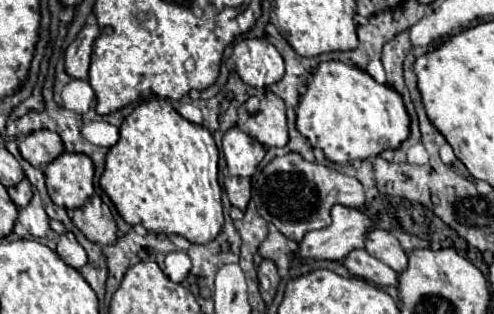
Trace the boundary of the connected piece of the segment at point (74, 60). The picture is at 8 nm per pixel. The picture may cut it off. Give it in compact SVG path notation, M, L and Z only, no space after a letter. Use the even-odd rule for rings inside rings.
M83 25L77 39L67 47L65 51L65 69L75 79L87 79L89 71L89 59L91 59L91 47L93 41L99 35L97 25Z

